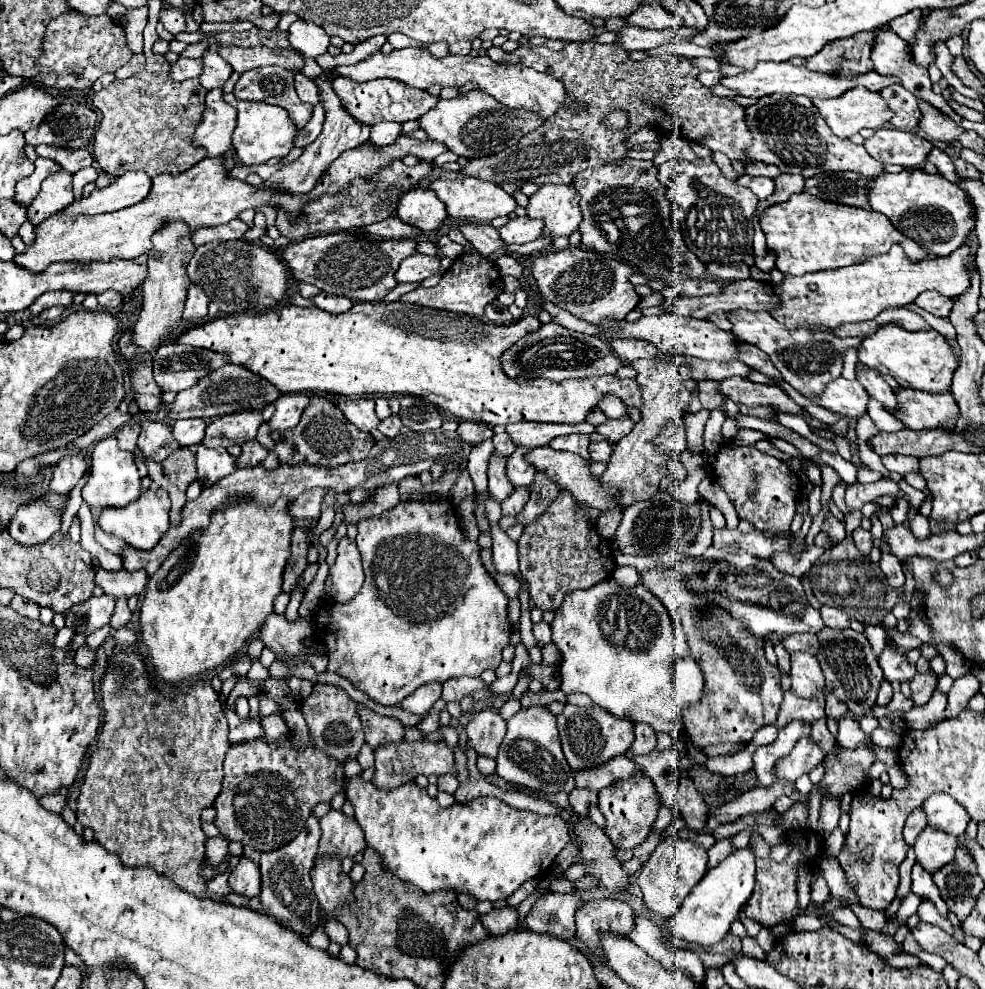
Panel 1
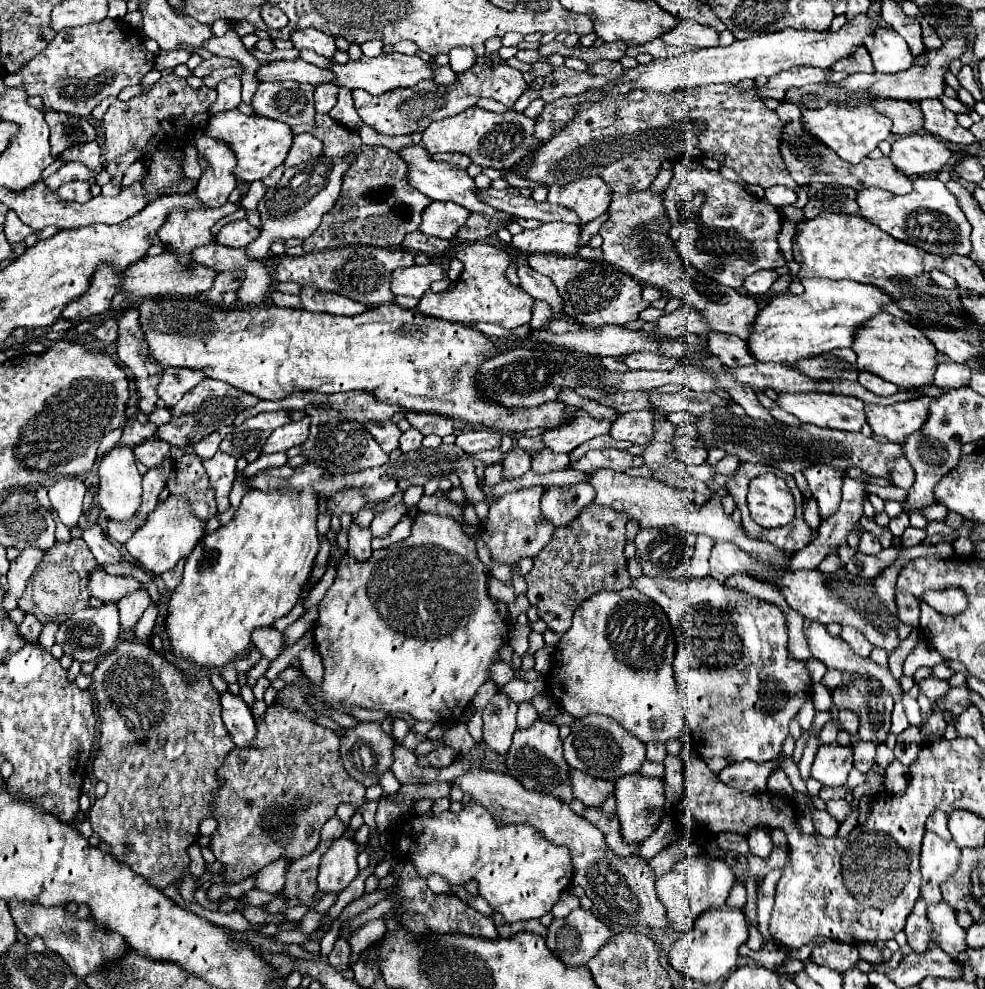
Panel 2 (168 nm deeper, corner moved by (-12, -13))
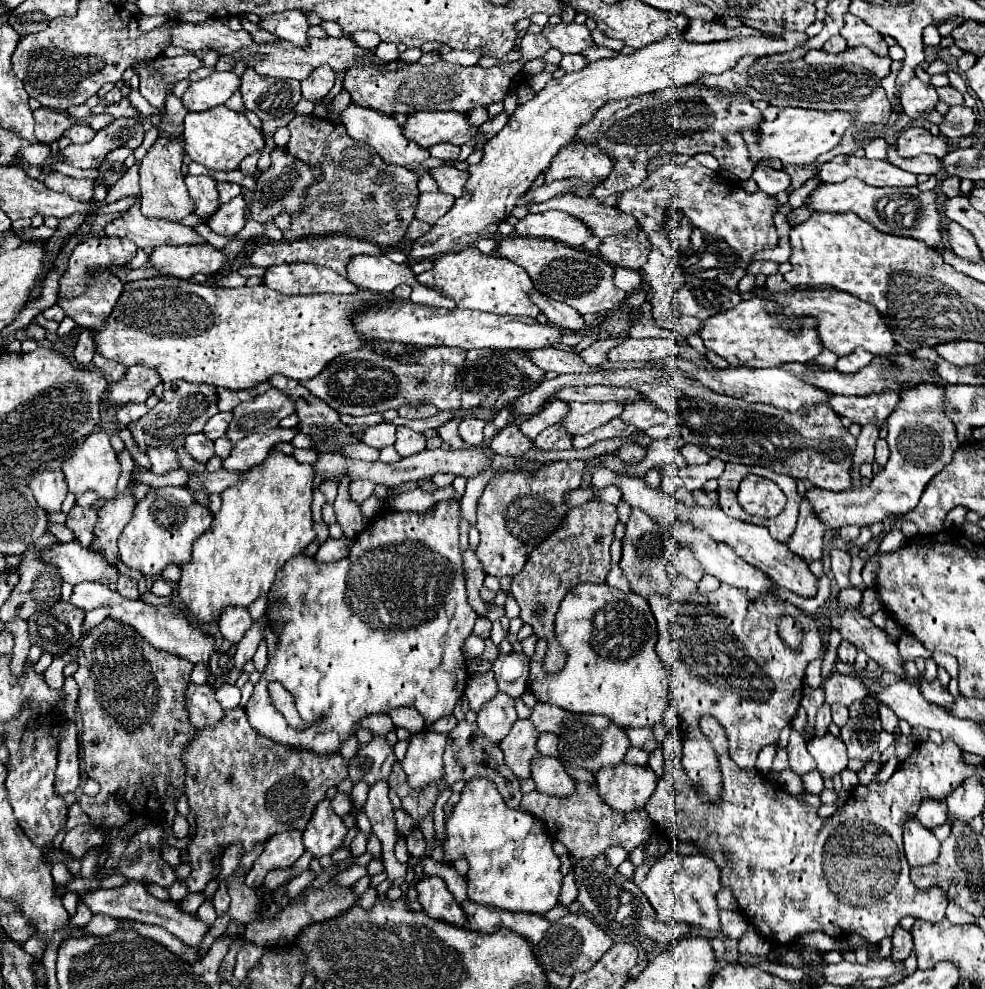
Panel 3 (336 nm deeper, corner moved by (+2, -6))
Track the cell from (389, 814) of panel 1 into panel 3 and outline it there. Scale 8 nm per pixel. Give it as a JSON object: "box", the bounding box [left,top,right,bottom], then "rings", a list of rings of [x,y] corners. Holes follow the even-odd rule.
{"box":[442,778,562,914],"rings":[[[488,778],[468,780],[462,790],[460,802],[452,808],[452,814],[446,816],[444,826],[446,826],[446,840],[444,840],[442,864],[452,864],[458,858],[468,860],[470,902],[502,908],[508,912],[534,912],[534,914],[546,914],[550,908],[558,904],[562,876],[560,876],[560,858],[552,850],[554,838],[546,832],[544,824],[532,814],[508,808],[500,792],[496,790],[494,782],[490,782]]]}

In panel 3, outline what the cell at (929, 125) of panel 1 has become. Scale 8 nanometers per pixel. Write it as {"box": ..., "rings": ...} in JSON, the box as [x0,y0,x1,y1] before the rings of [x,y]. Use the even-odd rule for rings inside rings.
{"box":[902,78,938,120],"rings":[[[912,78],[904,88],[902,88],[902,108],[912,120],[924,118],[926,112],[934,110],[938,104],[938,94],[934,86],[920,82],[918,78]]]}

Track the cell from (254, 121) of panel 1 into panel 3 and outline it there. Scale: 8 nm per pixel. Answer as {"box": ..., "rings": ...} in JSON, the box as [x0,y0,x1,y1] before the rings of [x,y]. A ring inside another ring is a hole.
{"box":[184,106,264,170],"rings":[[[218,106],[206,112],[188,112],[184,118],[184,152],[198,164],[210,170],[238,170],[240,162],[264,148],[264,134],[260,128],[252,126],[242,112],[234,112],[226,106]]]}

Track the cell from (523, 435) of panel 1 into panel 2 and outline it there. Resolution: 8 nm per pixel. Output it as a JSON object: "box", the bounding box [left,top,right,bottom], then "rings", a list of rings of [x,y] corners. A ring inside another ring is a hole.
{"box":[542,411,612,453],"rings":[[[580,411],[570,419],[570,423],[550,429],[542,433],[542,439],[548,449],[554,453],[570,453],[578,445],[582,445],[588,439],[594,439],[598,435],[606,435],[610,431],[612,421],[608,419],[596,419],[588,411]]]}

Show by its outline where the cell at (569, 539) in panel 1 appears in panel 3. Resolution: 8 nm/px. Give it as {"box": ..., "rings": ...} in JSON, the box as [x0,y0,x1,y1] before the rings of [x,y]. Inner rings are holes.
{"box":[510,498,616,640],"rings":[[[600,498],[570,508],[562,526],[530,554],[526,566],[514,576],[510,594],[520,606],[520,618],[534,628],[534,634],[540,640],[552,640],[556,636],[554,614],[558,612],[564,594],[572,586],[580,582],[606,582],[606,574],[610,572],[610,542],[614,538],[616,524],[616,506],[606,504]]]}

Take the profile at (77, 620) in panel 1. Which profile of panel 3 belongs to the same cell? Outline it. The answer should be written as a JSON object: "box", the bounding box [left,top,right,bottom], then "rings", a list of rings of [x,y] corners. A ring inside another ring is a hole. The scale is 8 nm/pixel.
{"box":[30,600,86,656],"rings":[[[60,600],[50,610],[30,616],[30,642],[54,656],[62,656],[80,644],[84,616],[86,610]]]}

